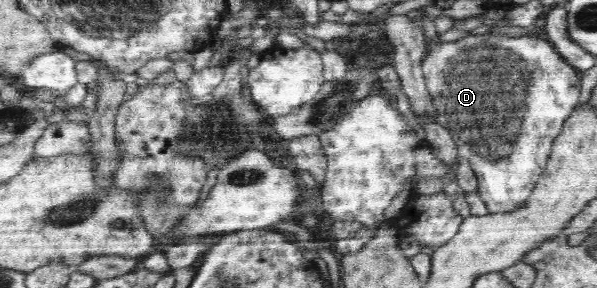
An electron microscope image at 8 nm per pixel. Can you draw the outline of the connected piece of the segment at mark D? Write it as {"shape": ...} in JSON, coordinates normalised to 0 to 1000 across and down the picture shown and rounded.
{"shape":[[[816,115],[755,149],[717,142],[715,163],[707,250],[715,313],[725,330],[732,417],[752,451],[767,503],[771,549],[779,552],[796,597],[797,667],[812,701],[819,743],[869,726],[886,691],[899,615],[910,601],[923,538],[923,503],[940,455],[943,420],[973,344],[973,250],[936,198],[925,149],[884,125],[822,125]]]}

